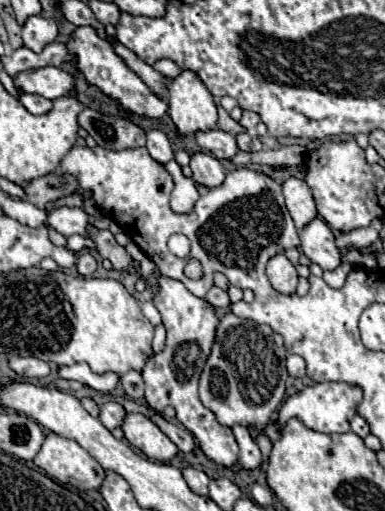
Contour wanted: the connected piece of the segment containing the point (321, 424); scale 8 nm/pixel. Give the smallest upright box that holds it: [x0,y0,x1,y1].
[261,382,361,442]

